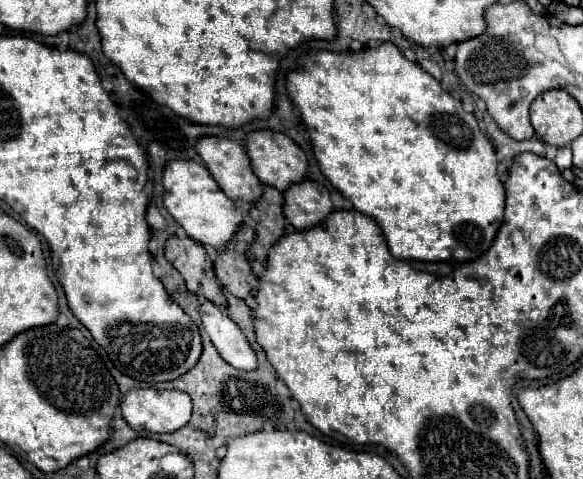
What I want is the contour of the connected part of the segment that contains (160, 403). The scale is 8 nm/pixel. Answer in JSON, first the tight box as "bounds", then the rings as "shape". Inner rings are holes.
{"bounds":[121,388,191,432],"shape":[[[133,388],[123,396],[121,414],[133,430],[145,432],[175,432],[185,426],[191,418],[191,398],[185,392],[177,390],[157,390],[157,388]]]}

